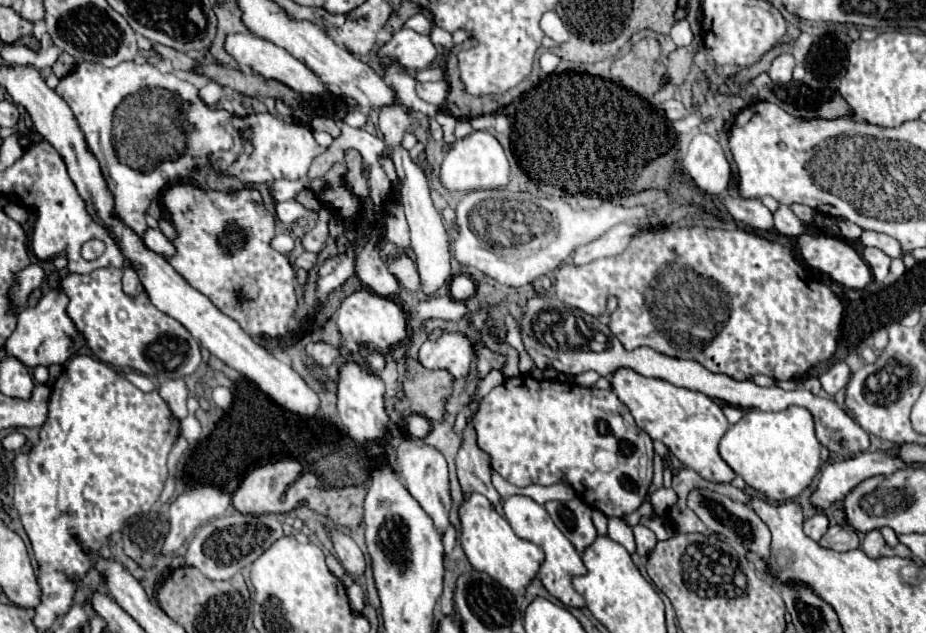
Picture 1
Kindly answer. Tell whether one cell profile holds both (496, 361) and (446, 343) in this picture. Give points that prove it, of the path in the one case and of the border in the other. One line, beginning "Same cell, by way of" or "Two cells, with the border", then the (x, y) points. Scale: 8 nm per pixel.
Two cells, with the border (474, 342), (473, 348), (475, 349), (475, 352), (477, 352), (476, 360), (474, 363), (474, 372)

